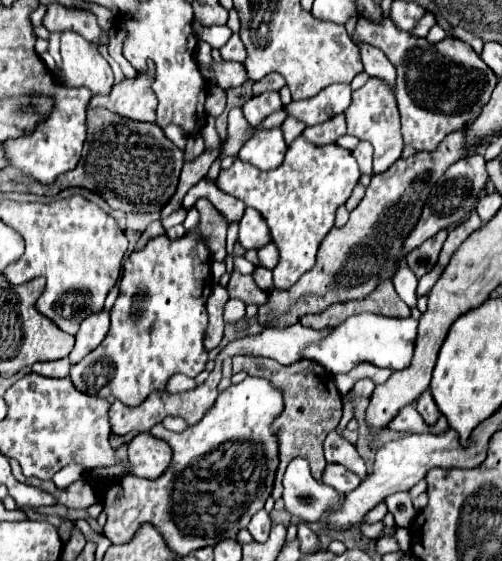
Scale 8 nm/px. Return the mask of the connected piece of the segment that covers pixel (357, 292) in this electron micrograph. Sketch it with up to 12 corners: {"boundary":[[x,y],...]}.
{"boundary":[[464,130],[374,174],[316,266],[272,290],[258,324],[290,326],[366,298],[404,240]]}

